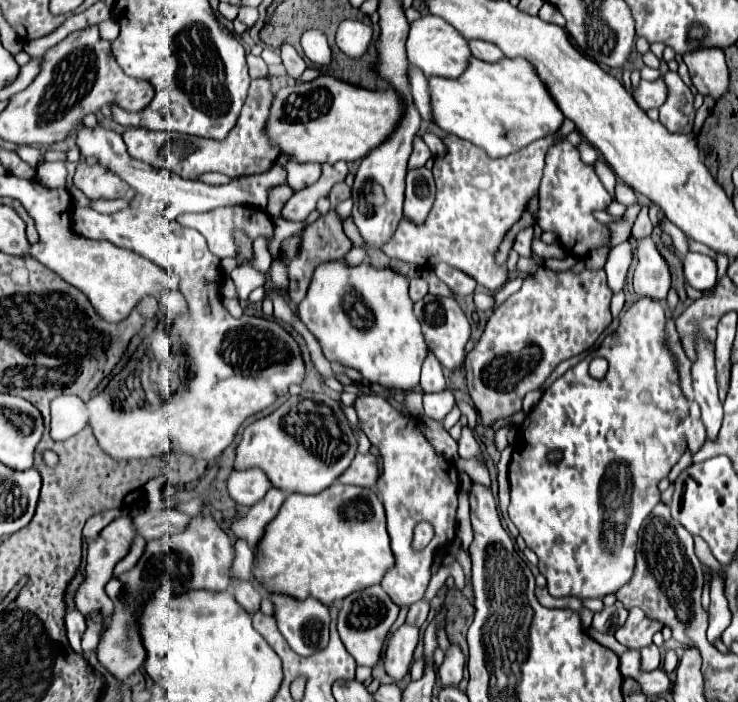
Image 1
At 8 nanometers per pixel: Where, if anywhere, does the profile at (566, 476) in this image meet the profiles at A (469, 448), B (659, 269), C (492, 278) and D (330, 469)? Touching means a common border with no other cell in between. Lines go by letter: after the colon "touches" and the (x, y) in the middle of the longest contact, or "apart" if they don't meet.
A: apart
B: touches (652, 298)
C: apart
D: apart

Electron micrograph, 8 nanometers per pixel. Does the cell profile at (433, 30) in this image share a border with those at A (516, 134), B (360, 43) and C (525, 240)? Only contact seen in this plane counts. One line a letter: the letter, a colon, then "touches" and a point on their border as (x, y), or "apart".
A: touches (452, 78)
B: apart
C: apart

